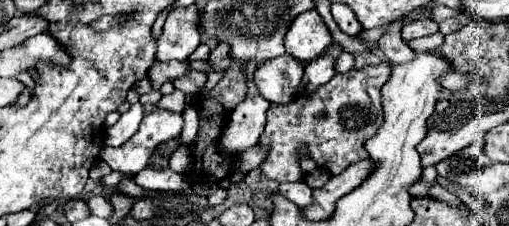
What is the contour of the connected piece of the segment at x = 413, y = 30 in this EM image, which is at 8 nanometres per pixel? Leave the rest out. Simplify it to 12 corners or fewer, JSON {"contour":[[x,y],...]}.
{"contour":[[419,19],[401,29],[405,41],[437,33],[433,19]]}

